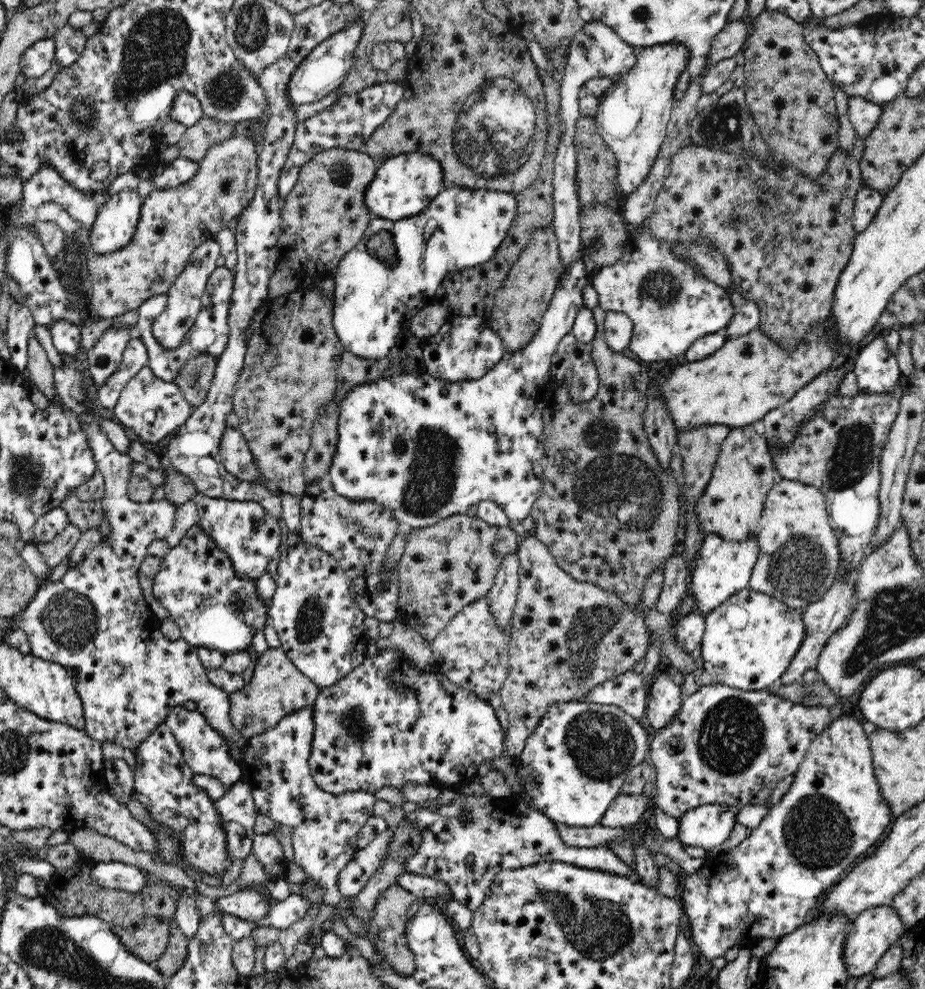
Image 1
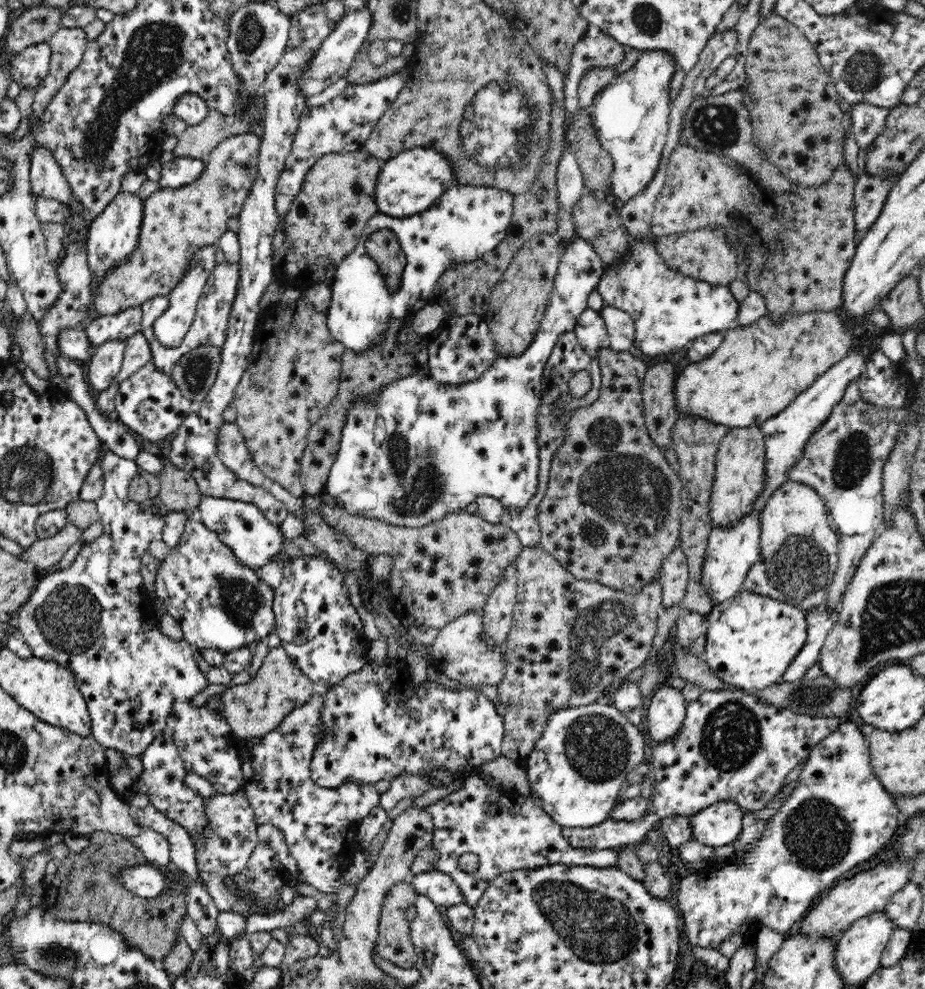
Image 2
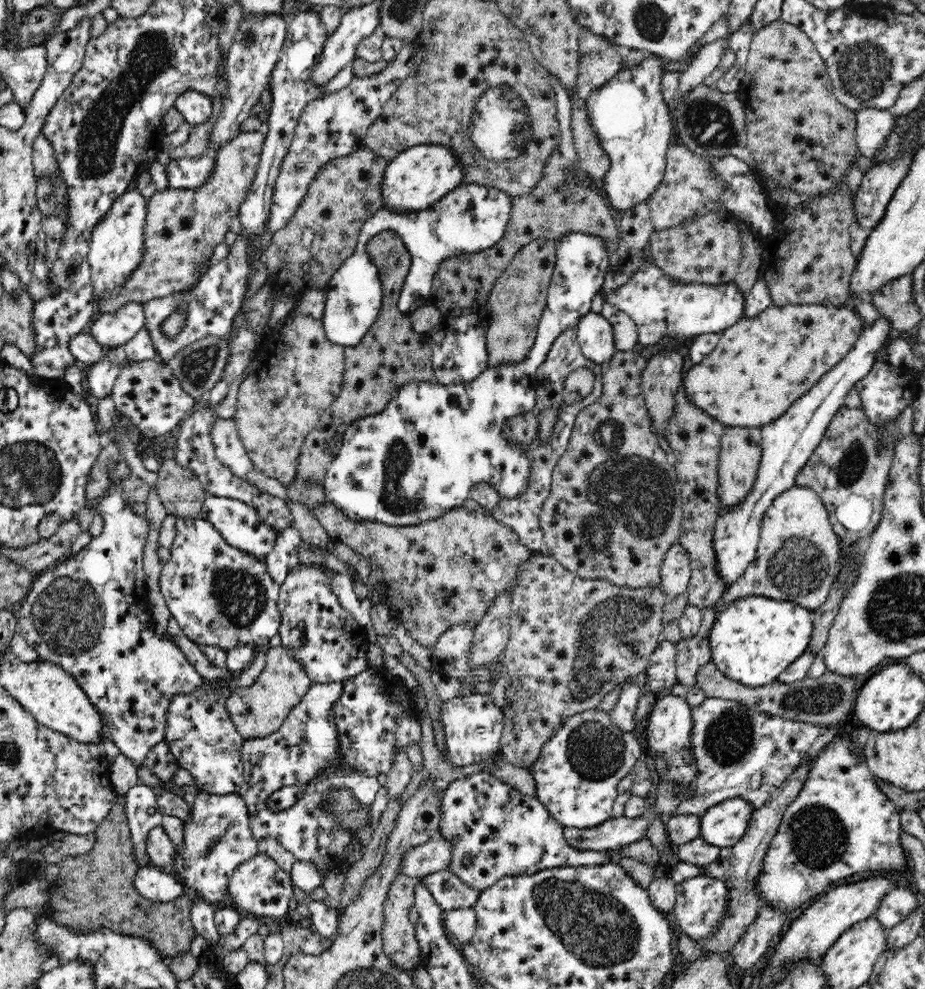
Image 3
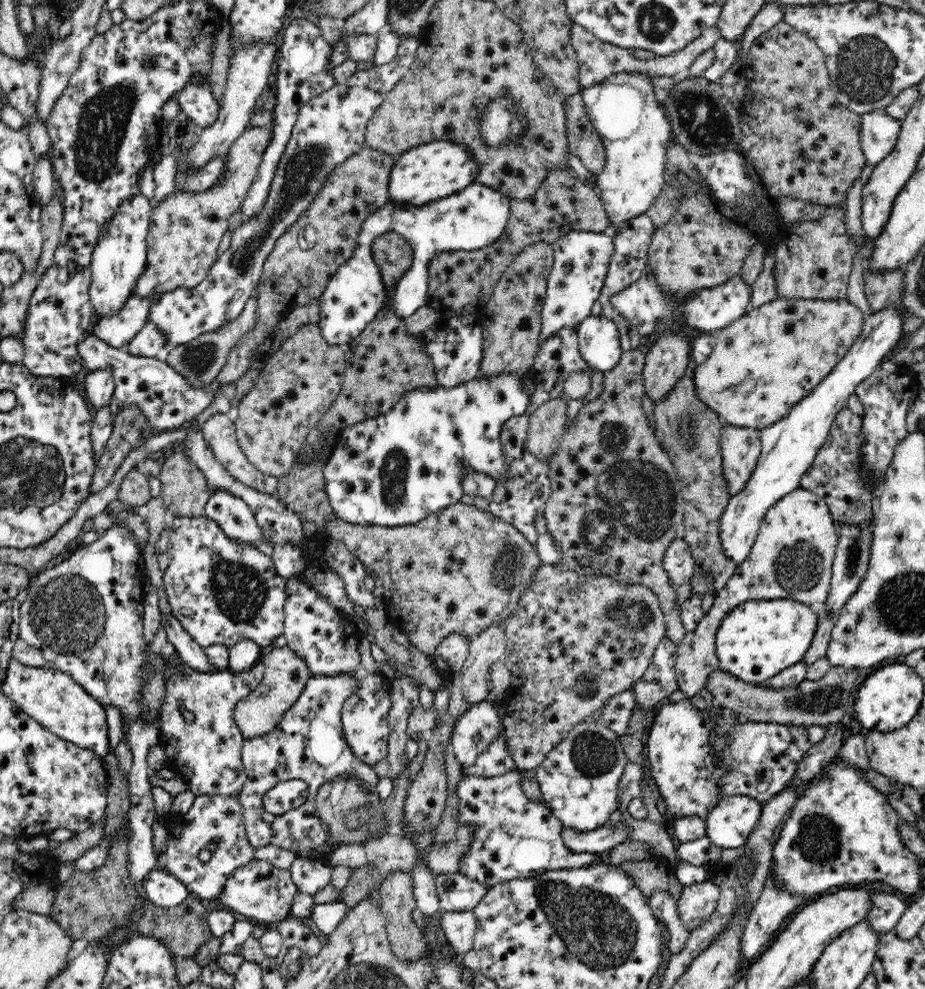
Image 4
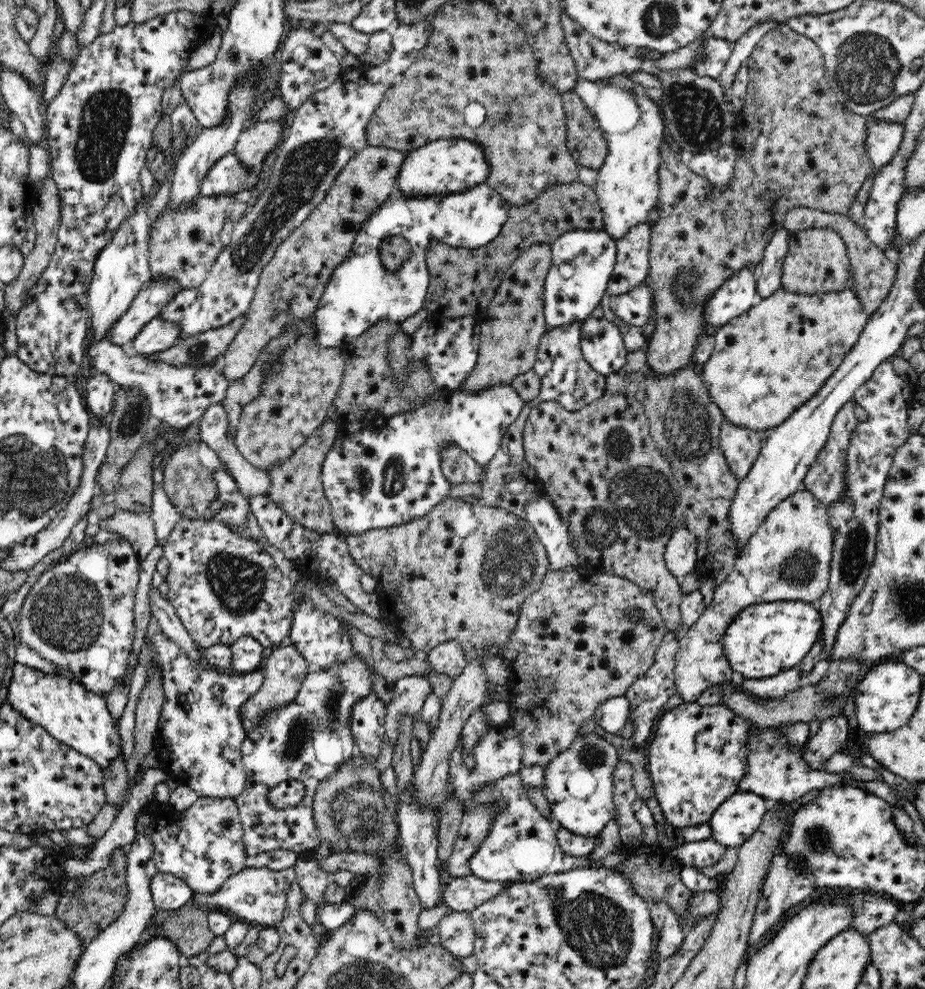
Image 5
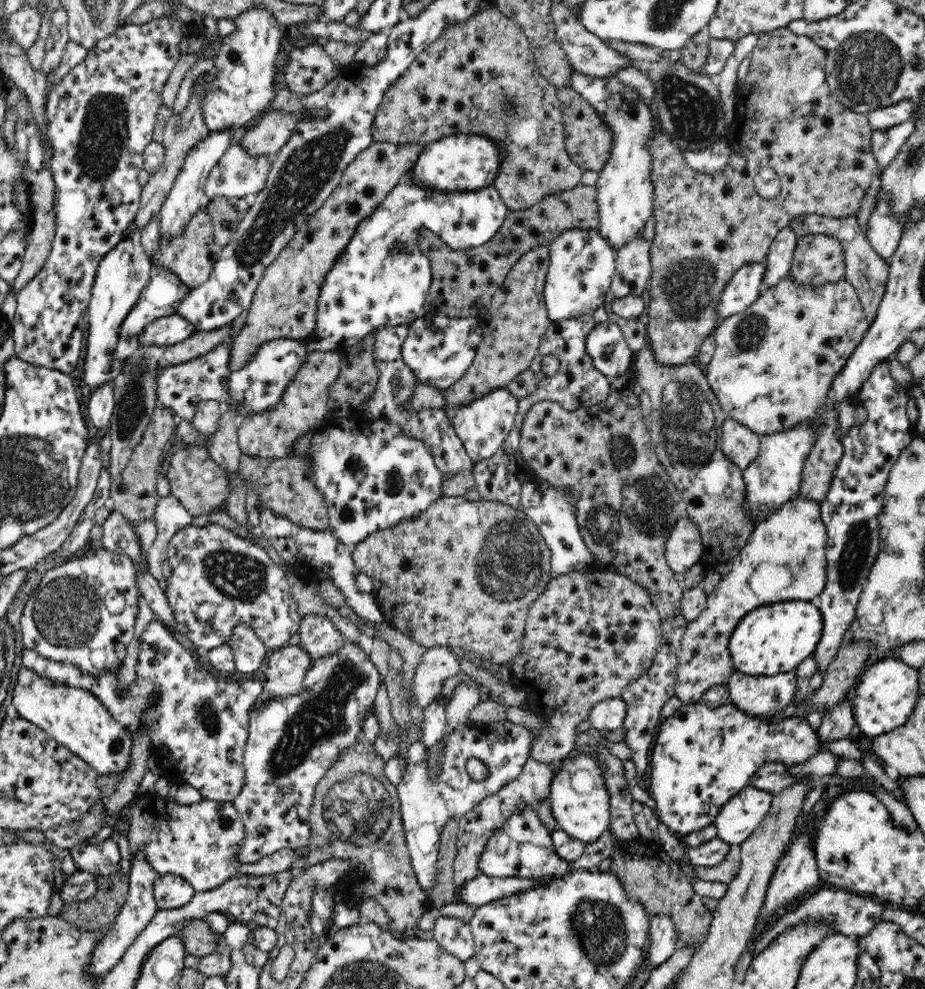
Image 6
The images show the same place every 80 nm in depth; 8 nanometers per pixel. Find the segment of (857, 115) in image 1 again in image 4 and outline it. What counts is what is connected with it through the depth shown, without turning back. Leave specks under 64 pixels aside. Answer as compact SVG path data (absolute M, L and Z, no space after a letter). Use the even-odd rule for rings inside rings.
M883 111L860 114L860 143L863 156L870 164L878 164L894 150L901 127L897 118Z

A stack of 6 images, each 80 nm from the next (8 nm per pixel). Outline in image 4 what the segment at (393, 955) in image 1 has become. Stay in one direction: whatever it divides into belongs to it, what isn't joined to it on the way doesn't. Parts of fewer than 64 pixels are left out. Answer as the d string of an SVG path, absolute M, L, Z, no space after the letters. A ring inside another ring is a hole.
M402 871L388 874L379 894L387 913L384 930L388 935L388 943L390 943L392 953L396 955L396 958L404 962L408 961L408 963L423 957L426 954L426 939L420 932L420 927L412 922L412 910L416 908L412 874Z

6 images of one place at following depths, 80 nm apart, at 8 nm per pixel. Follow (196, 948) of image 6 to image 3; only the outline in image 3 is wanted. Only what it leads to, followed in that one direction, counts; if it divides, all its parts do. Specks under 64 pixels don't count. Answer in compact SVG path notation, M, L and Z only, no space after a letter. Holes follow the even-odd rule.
M117 794L111 813L94 832L96 840L92 850L75 856L74 862L78 868L82 866L82 870L59 870L54 890L50 890L46 913L54 922L77 932L109 928L118 934L140 937L167 961L178 952L190 949L190 940L195 934L190 921L192 899L184 892L170 902L151 901L135 890L134 874L141 862L135 856L124 802L125 796Z

